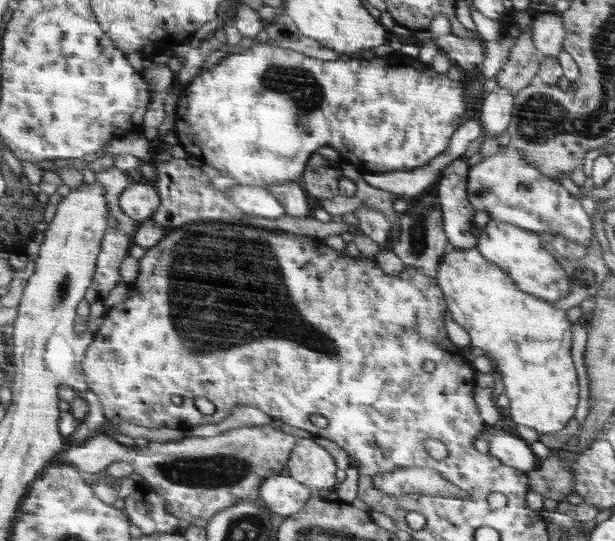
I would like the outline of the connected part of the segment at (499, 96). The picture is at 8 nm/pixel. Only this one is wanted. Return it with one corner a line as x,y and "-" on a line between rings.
501,87
495,88
484,96
478,116
478,121
484,130
483,134
500,136
501,132
509,126
514,96
515,94

